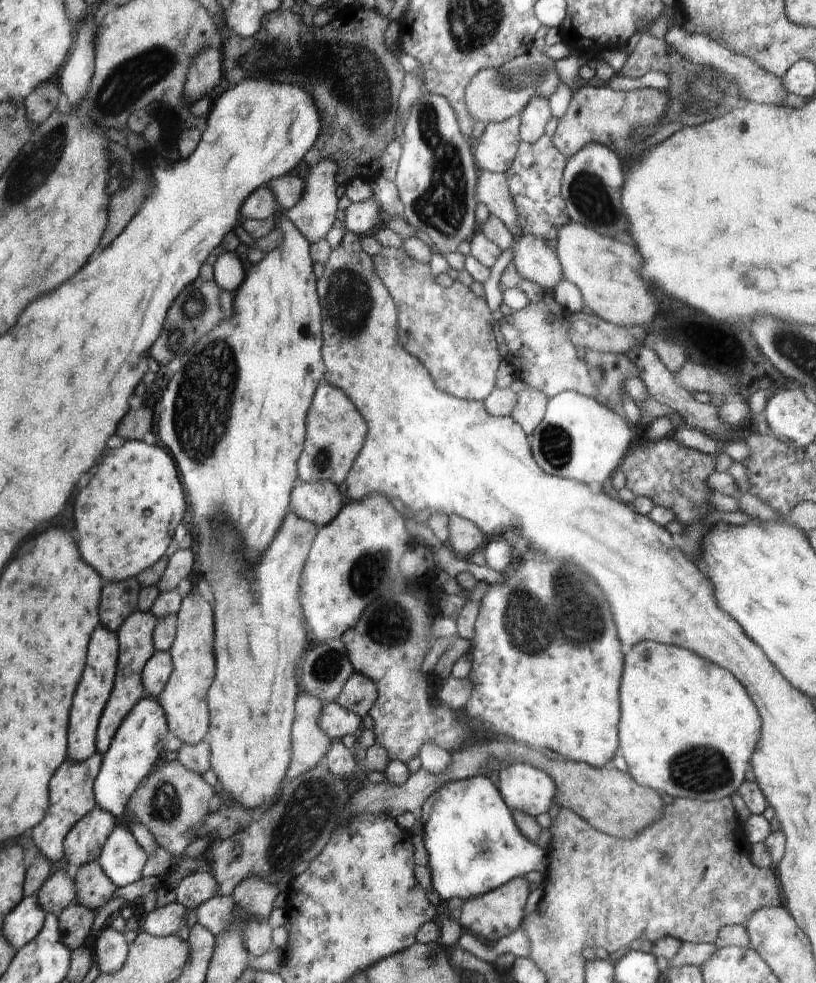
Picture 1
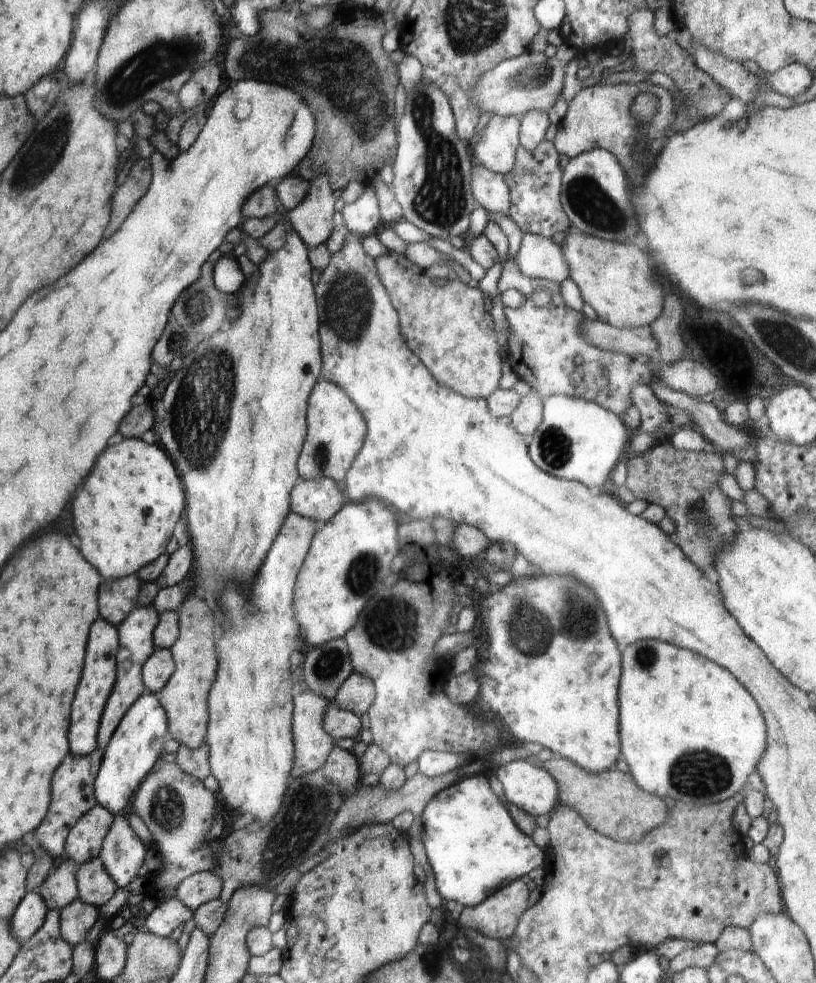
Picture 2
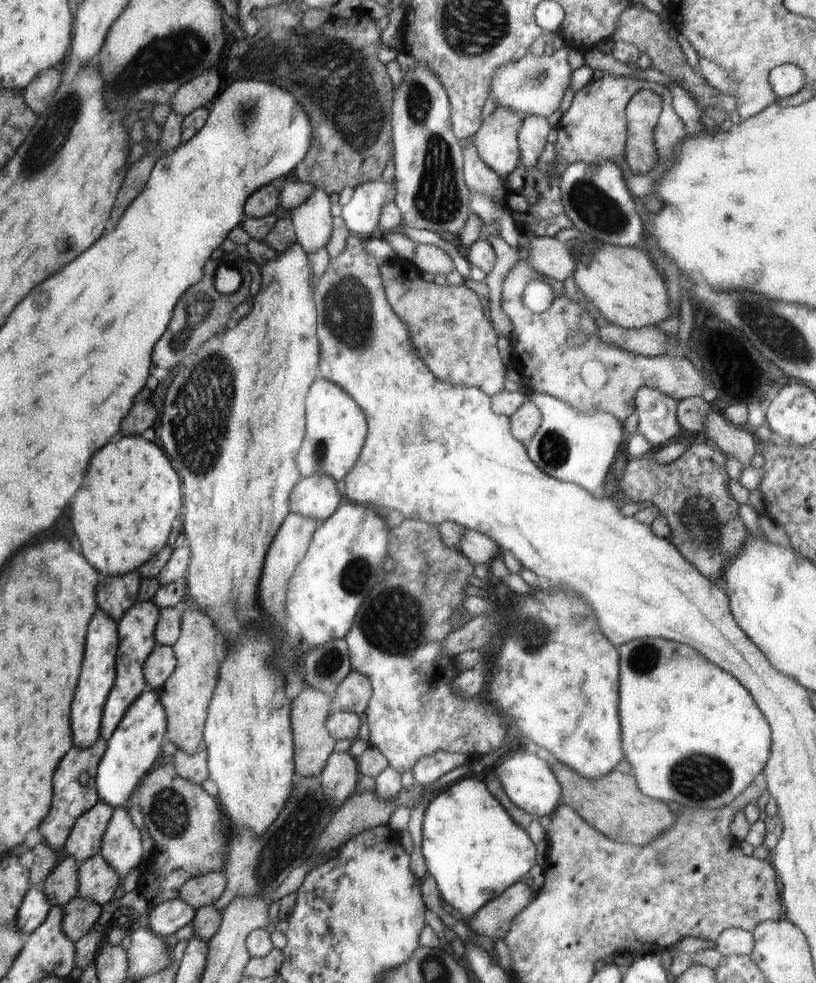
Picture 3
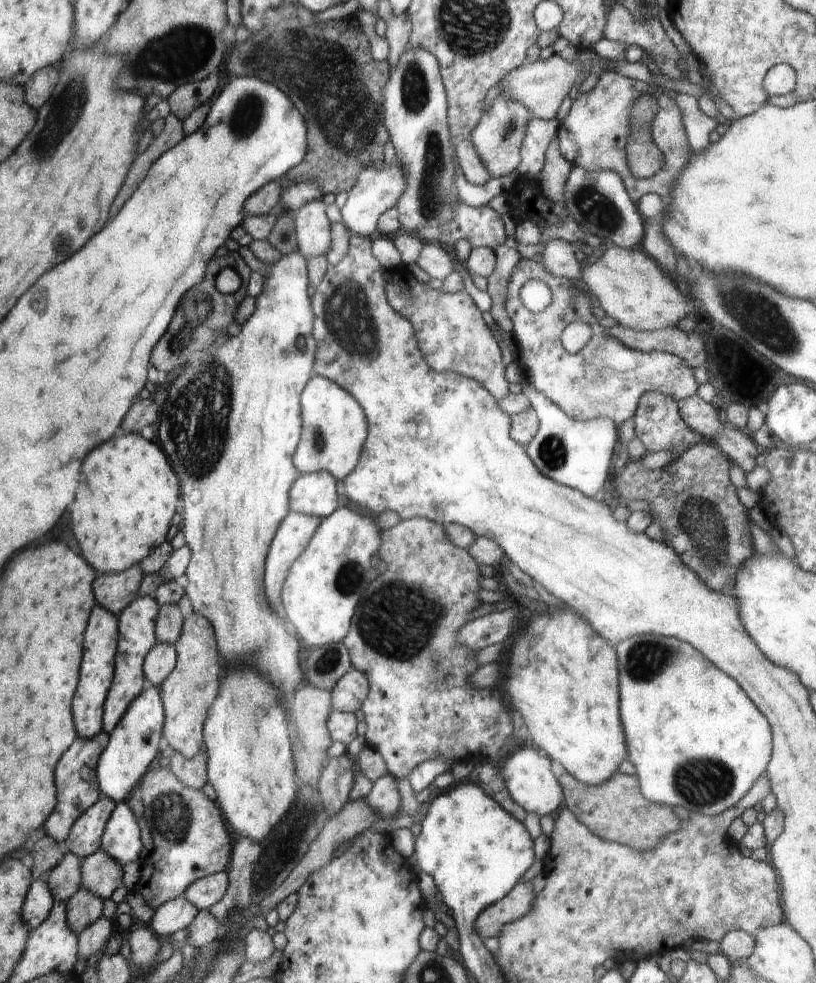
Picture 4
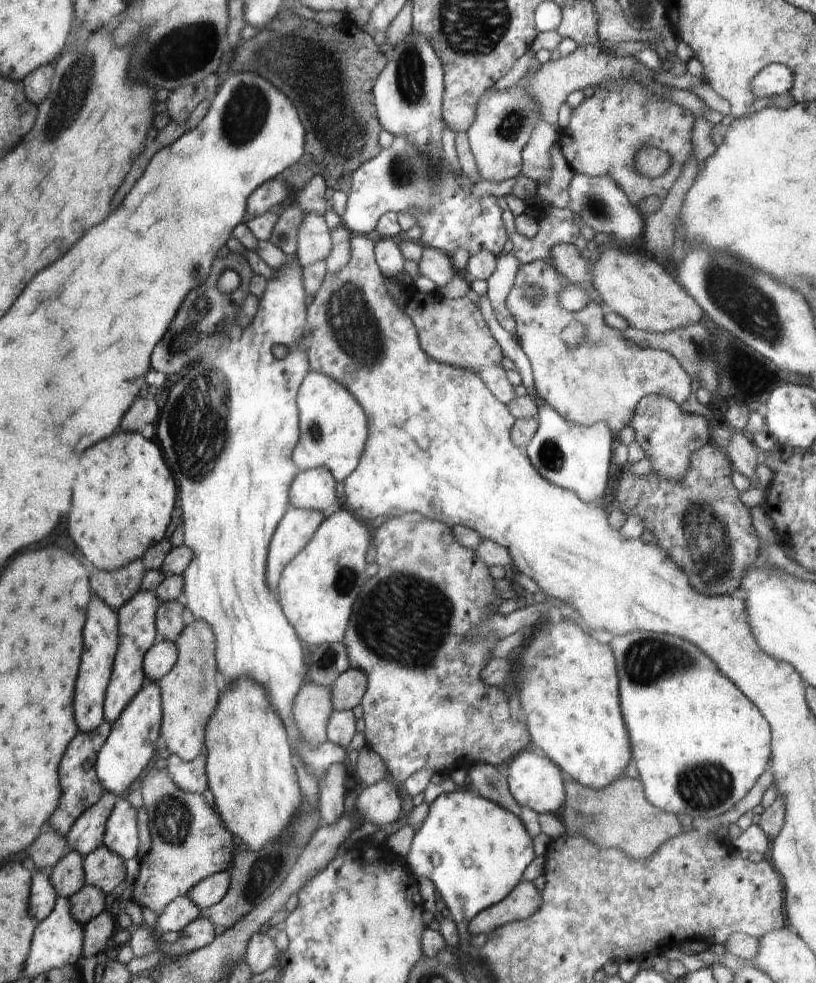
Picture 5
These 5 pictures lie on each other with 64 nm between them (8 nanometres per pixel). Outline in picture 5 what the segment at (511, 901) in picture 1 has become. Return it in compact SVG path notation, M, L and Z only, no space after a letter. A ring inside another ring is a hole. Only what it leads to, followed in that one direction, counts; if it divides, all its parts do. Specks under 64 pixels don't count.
M520 881L504 900L479 912L468 926L473 935L489 935L506 923L521 921L538 910L541 892L532 881Z

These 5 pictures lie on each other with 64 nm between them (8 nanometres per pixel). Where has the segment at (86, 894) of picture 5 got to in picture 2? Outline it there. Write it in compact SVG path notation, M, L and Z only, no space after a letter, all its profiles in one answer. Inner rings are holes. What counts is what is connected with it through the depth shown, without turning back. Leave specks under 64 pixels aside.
M79 898L72 901L61 914L61 933L74 948L84 942L86 934L98 920L98 908L94 905L86 904Z

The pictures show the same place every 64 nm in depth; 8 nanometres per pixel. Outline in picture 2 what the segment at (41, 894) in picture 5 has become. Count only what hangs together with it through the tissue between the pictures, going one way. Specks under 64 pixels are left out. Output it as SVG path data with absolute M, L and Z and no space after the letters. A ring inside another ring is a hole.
M38 890L28 891L12 916L12 936L20 944L29 941L45 924L48 910Z

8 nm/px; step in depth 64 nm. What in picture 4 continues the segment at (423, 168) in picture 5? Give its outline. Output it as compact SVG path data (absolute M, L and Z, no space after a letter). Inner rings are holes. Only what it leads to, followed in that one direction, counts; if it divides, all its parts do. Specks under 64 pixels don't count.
M397 157L388 167L383 162L383 166L380 168L363 168L358 175L356 184L348 191L347 201L340 209L342 222L354 235L374 237L377 235L377 222L380 215L384 214L389 208L396 207L398 199L404 192L405 178ZM462 200L455 207L451 222L438 228L442 231L438 243L450 246L456 241L467 238L472 247L490 247L494 250L504 243L506 238L500 214L489 205L474 209Z

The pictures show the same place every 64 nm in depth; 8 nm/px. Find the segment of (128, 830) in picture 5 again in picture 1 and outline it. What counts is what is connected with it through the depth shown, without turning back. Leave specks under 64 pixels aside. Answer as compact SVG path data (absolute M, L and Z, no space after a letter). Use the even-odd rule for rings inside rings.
M122 826L110 833L97 861L104 874L117 886L126 886L142 878L142 868L147 854L136 838Z

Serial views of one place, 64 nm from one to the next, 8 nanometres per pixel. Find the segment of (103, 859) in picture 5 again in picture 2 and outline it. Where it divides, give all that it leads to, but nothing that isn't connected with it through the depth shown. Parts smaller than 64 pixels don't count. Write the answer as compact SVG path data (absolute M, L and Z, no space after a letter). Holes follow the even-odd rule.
M100 856L83 862L75 878L77 879L77 889L80 891L78 898L86 904L102 906L116 894L118 889L117 882L110 876L109 871L106 870L105 863L102 862Z

